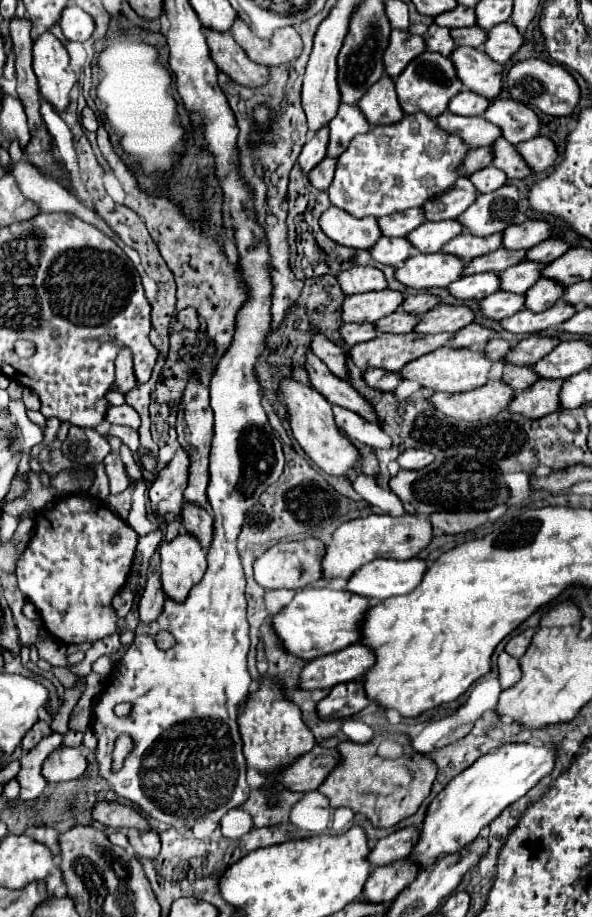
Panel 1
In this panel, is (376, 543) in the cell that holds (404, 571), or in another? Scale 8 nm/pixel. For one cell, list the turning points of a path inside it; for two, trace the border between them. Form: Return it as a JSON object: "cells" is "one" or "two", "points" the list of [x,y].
{"cells":"two","points":[[349,579],[362,566],[377,559],[406,561],[410,558],[419,557]]}

